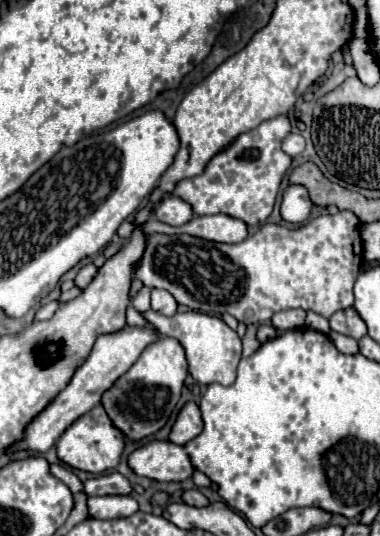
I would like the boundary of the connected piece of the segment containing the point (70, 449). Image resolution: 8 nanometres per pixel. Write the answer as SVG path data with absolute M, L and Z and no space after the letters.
M94 406L88 414L80 416L74 424L68 426L68 430L58 438L56 450L58 458L78 470L86 470L92 474L102 474L106 470L112 470L118 466L122 450L124 450L124 432L118 428L112 428L112 420L108 420L108 414L104 412L104 406Z

